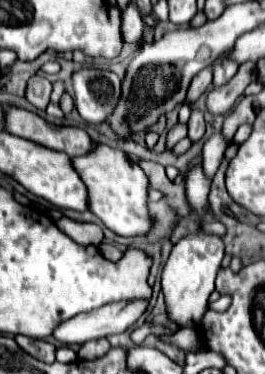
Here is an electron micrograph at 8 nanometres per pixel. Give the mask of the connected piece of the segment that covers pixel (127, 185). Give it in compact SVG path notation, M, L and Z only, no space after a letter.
M97 144L95 154L73 158L73 166L89 190L89 210L115 234L123 238L143 238L153 228L155 220L147 206L149 178L147 174L121 150Z

